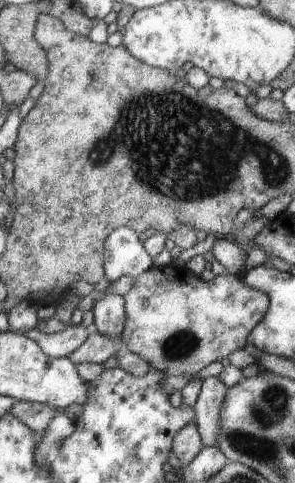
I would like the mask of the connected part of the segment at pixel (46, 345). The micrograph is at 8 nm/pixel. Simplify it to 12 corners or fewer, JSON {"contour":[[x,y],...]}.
{"contour":[[72,324],[45,334],[31,328],[25,335],[52,358],[68,356],[94,331]]}

